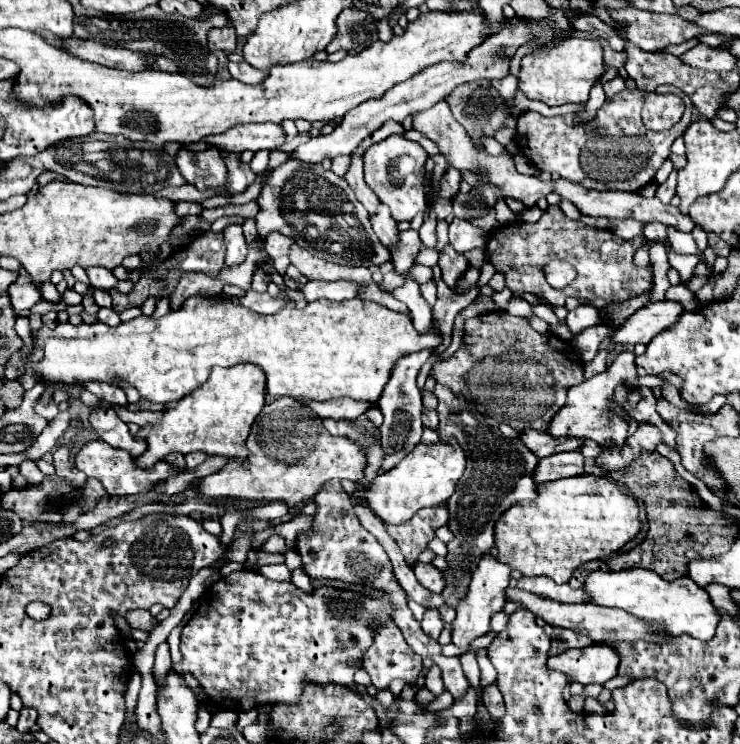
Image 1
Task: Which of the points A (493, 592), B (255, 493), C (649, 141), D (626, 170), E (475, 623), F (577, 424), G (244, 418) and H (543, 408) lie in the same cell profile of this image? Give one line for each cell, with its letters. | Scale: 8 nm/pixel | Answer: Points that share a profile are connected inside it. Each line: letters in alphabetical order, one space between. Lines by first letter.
A E
B
C D
F
G
H

